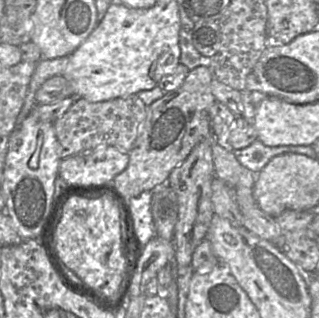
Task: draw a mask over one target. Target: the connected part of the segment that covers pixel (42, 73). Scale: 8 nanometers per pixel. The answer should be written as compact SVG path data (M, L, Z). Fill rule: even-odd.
M63 56L55 59L42 58L36 66L28 86L27 94L23 107L17 117L16 127L18 127L25 118L31 113L34 106L37 104L35 95L37 90L48 79L61 75L69 63L69 56Z

